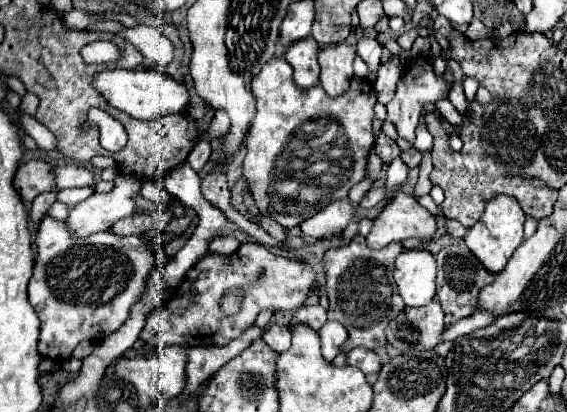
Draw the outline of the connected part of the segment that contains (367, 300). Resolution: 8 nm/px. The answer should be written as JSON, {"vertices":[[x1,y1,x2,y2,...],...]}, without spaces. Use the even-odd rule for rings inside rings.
{"vertices":[[354,236,352,242,344,248,326,250,326,254,322,258,322,266,324,266,324,274,326,274,326,294,328,294,328,302,330,302,328,318,340,322,348,332,348,340,344,342,342,352,348,352,354,346,364,346,364,348,370,348,370,350,386,346,384,330,388,328,388,322,390,322,390,318,386,318,386,314,400,314,404,310,404,302,396,294,396,286,394,286,394,278,392,278,394,260,402,250,404,250,402,242,388,244,382,250,372,250,372,248,366,246,364,236]]}

